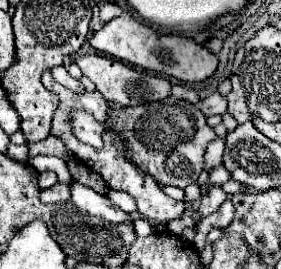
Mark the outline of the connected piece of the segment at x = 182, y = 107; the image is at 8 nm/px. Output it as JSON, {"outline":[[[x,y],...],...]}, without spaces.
{"outline":[[[175,96],[165,98],[165,102],[149,102],[133,108],[109,108],[105,124],[121,136],[125,142],[125,156],[133,158],[145,174],[153,176],[163,186],[171,184],[177,188],[197,182],[205,166],[205,148],[217,138],[199,106]]]}

